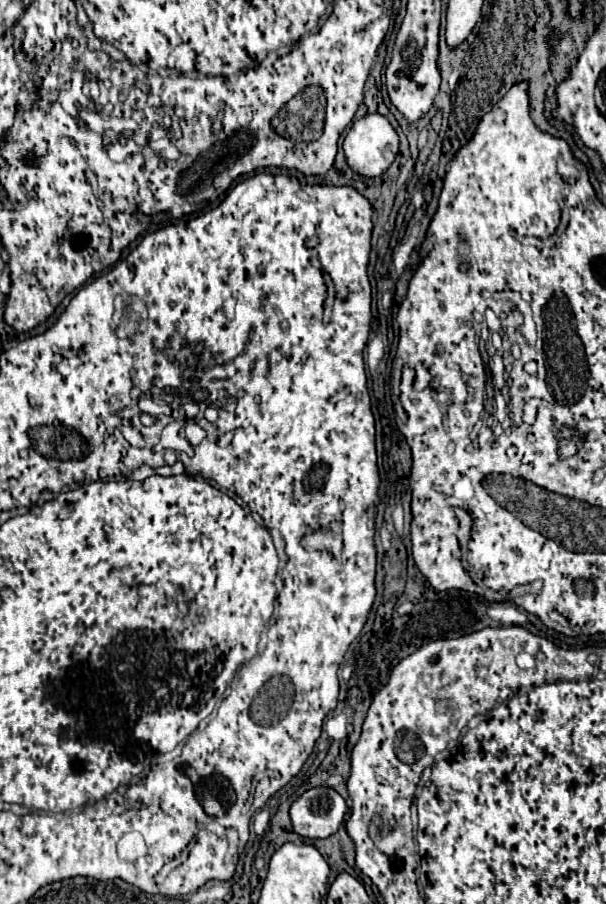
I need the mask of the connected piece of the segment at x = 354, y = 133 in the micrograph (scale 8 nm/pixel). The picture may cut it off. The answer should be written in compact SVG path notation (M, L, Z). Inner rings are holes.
M379 112L365 114L355 121L345 138L345 156L349 166L363 176L381 176L397 154L383 150L377 138L391 138L391 148L399 150L399 136L391 122Z

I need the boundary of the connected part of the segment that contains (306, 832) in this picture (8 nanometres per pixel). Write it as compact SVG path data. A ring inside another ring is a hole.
M313 788L291 806L293 830L303 838L329 838L345 818L347 804L333 788Z

